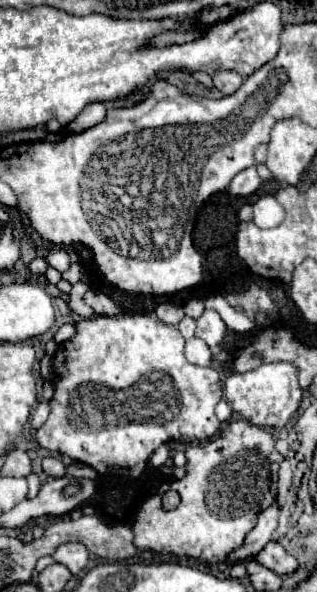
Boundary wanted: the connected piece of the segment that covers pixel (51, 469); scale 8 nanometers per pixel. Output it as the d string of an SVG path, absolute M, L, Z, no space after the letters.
M45 457L45 459L43 459L43 471L45 471L45 475L49 475L49 477L63 477L63 475L67 473L67 467L65 467L65 463L63 463L61 459L57 459L57 457Z

